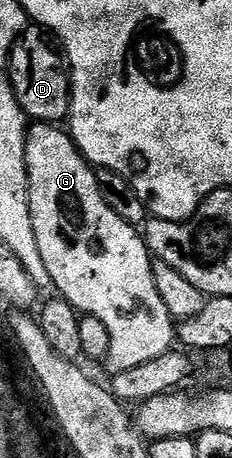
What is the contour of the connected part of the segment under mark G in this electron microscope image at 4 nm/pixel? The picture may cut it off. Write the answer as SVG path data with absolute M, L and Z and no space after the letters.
M56 123L33 124L28 130L26 143L30 219L42 251L42 263L46 263L46 271L50 271L55 292L70 302L77 313L106 323L110 331L110 351L106 358L109 370L142 367L142 363L150 363L150 359L169 353L174 345L172 316L170 311L166 311L166 303L158 299L158 291L154 287L153 258L137 226L114 215L106 199L102 199L97 170L88 164L80 148L72 142L71 132L60 128Z

